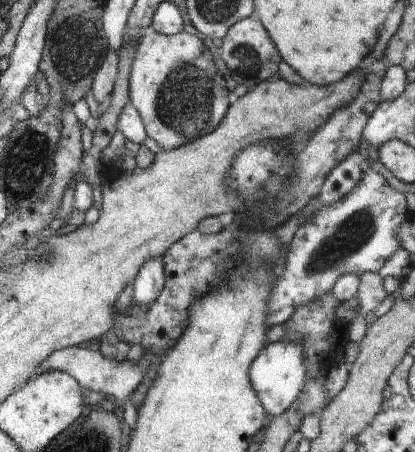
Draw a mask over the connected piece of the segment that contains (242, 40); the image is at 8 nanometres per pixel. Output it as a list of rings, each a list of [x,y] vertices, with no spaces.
[[[251,17],[235,22],[229,28],[223,39],[223,45],[218,50],[233,80],[238,85],[243,84],[247,88],[253,88],[259,82],[267,80],[271,74],[275,74],[279,68],[279,62],[281,62],[281,56],[279,56],[277,48],[273,46],[269,34],[261,26],[261,22]]]

